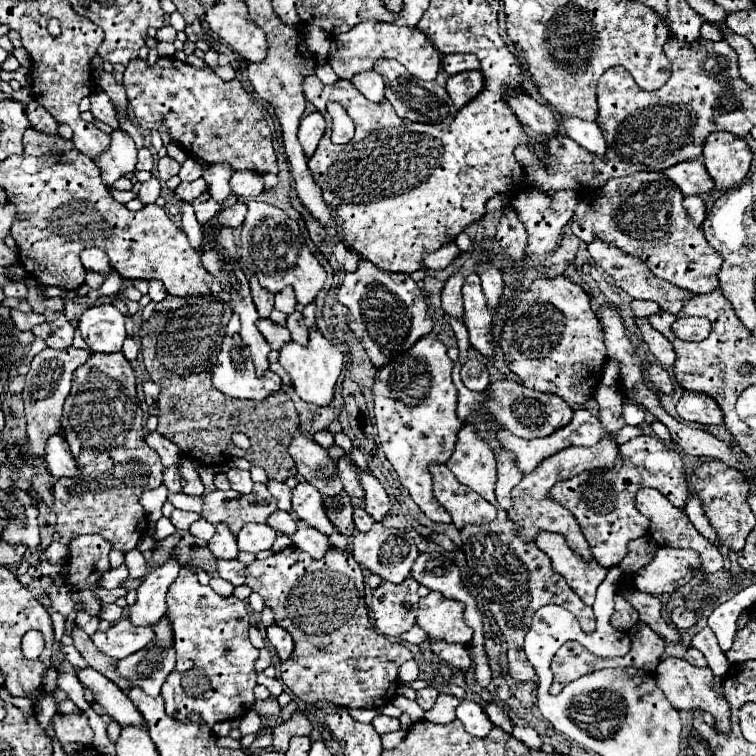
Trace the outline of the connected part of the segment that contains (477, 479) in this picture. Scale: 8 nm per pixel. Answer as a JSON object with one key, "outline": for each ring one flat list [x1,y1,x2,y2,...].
{"outline":[[465,424,459,432,459,442,451,454,447,468,455,478,481,494,487,502,497,506,495,500,495,480,497,480,497,460,493,448,477,436,473,424]]}

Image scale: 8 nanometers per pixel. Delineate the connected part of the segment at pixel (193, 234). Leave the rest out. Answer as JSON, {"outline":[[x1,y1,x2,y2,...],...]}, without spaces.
{"outline":[[183,202,183,214,181,214,181,222,183,222,183,230,185,230,185,234,187,234,187,238,189,238,189,242,191,242,191,248,193,250,197,250,197,252,201,252,203,250,203,234,201,234,201,224,197,222,197,218,195,218,195,212,193,212,193,208,191,206,187,206,185,202]]}

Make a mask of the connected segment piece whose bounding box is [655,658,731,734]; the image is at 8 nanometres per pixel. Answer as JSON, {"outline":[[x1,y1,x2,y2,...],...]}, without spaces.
{"outline":[[665,658,655,670,655,680,657,680,657,686,663,690,663,694,667,696,667,700,671,702,673,708,677,708,679,712,681,710,689,710,689,712,705,710,715,718,715,730,717,732,721,732,721,734,731,732,731,706,723,696,719,696,713,690,713,672,709,666,697,668,697,666,691,666,689,662,679,660,679,658]]}

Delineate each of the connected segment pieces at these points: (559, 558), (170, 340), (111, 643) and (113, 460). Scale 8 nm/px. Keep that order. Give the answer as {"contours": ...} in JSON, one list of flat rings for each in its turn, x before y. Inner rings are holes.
{"contours":[[[541,532,537,546,551,558,553,570,567,580,567,584,573,588,573,592,579,594,585,604,591,606,595,602,597,586,603,582,607,570,597,562,583,562,583,558,565,544,565,538,561,534]],[[167,296,163,302,155,304,151,320,139,330,145,368,155,384,159,384,161,394,159,406,159,426,157,432,173,440,185,458,195,460,201,466,221,466,229,458,245,458,253,466,261,466,271,480,283,482,293,476,295,462,287,448,293,440,299,418,291,398,277,390,269,398,259,402,259,408,247,408,247,402,237,402,235,398,225,398,219,390,211,386,209,370,221,350,227,322,231,318,231,306,221,300,205,296],[171,396,179,396,175,410,169,410],[181,416,181,420,177,420],[243,432,251,440,249,450,241,450,233,444,231,436]],[[121,618,107,632,95,632,91,640,103,654,111,658,127,658,153,640,153,628,137,628,127,618]],[[91,354,73,374,73,388,63,408,63,436,79,464,77,478,61,478,53,486,53,510,57,514,55,532,61,538,77,538,81,534,99,534,113,544,115,550,129,552,137,546,147,530,147,520,139,496,163,482,163,464,157,452,145,442,143,410,135,390,135,374,129,360,119,354]]]}

